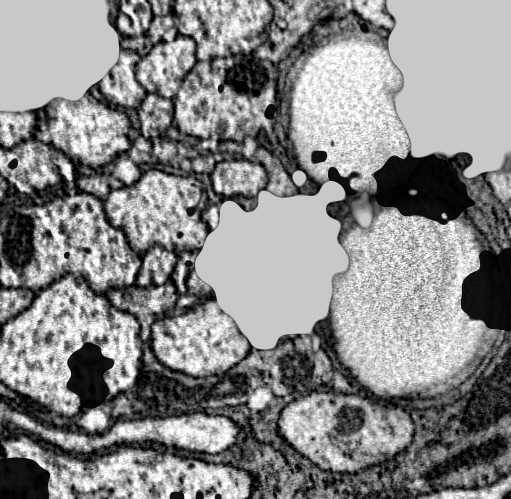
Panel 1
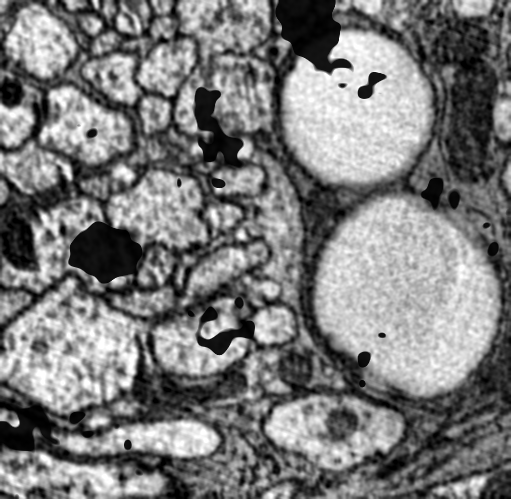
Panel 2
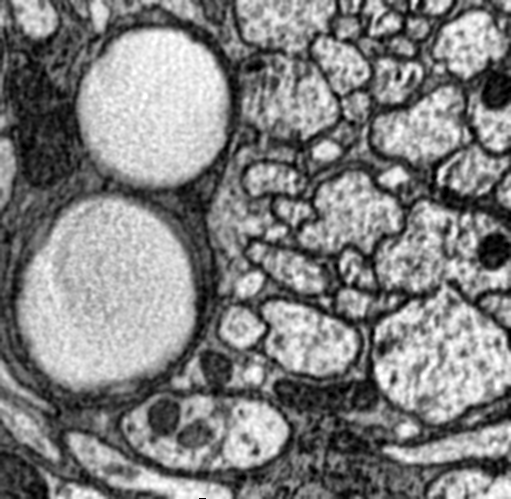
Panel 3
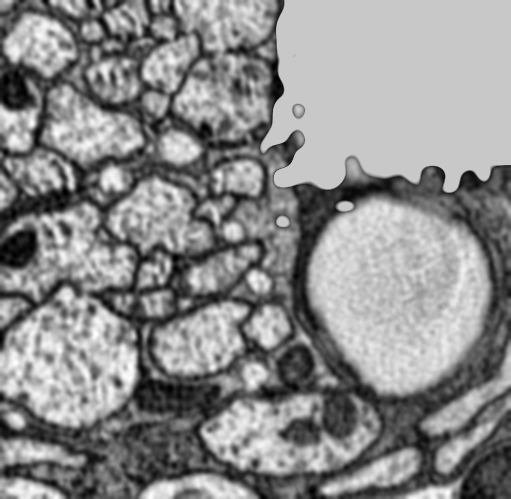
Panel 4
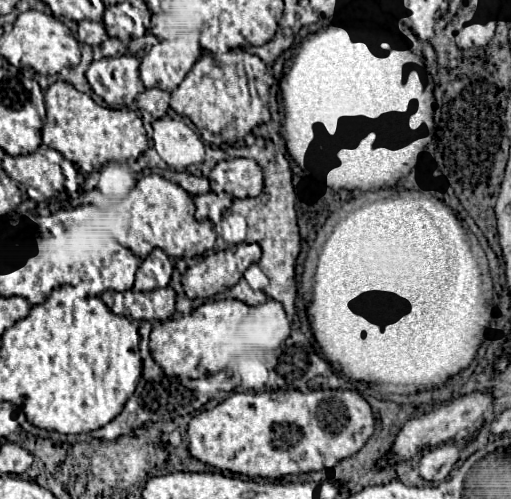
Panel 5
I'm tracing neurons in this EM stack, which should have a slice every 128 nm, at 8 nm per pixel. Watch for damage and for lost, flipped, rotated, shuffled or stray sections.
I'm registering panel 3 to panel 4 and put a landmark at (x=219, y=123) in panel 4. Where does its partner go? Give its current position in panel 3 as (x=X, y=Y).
(x=291, y=123)

